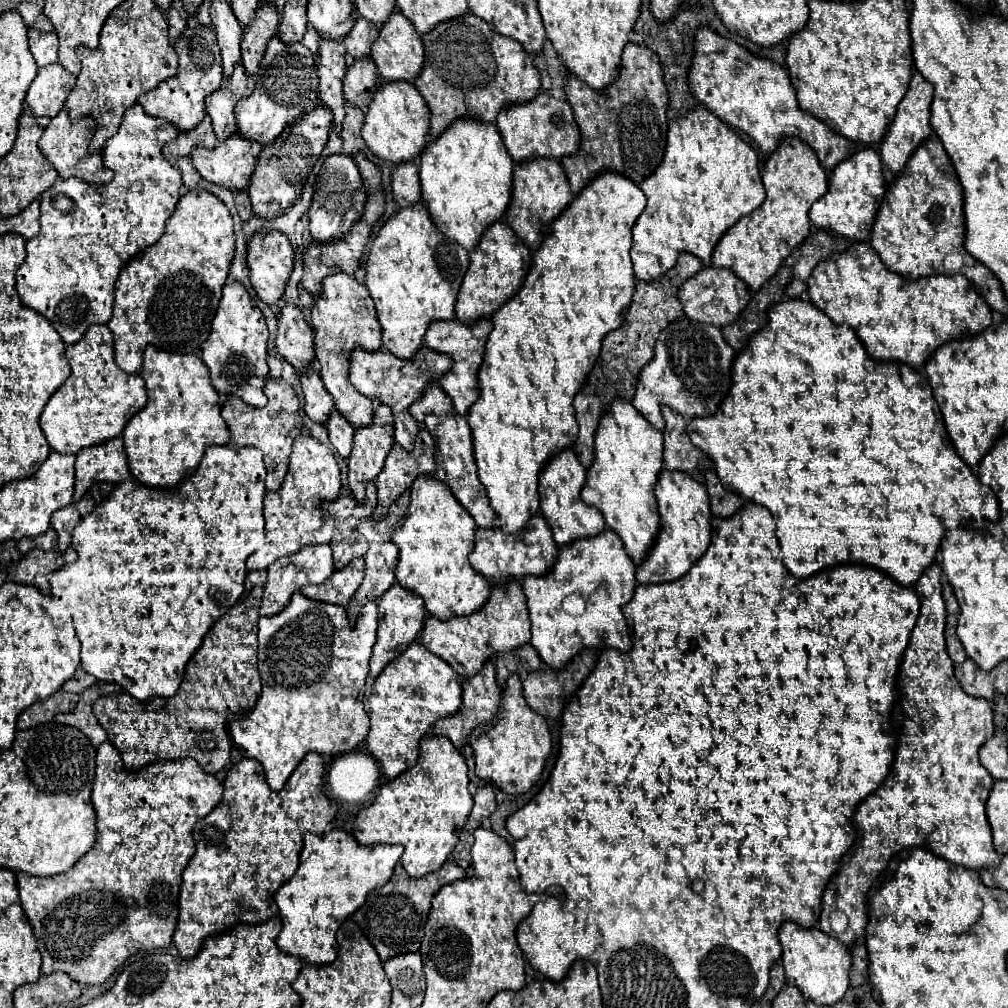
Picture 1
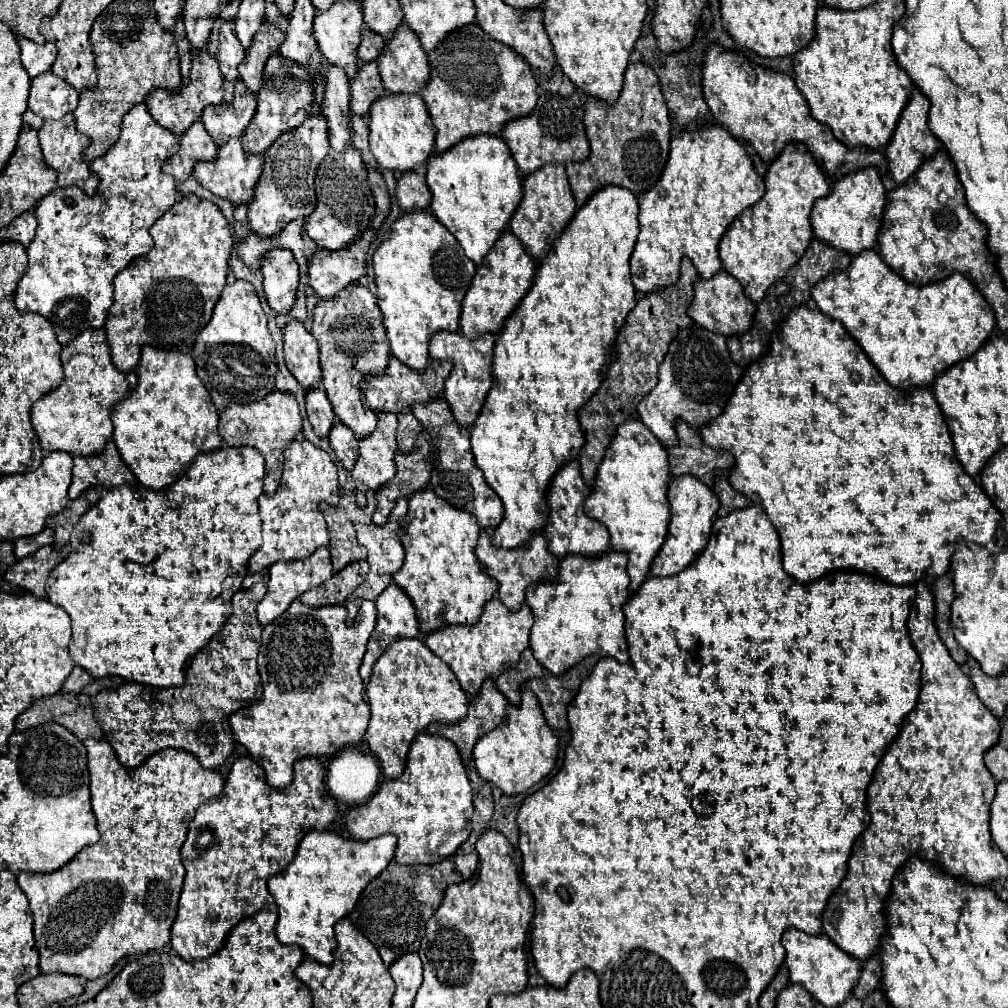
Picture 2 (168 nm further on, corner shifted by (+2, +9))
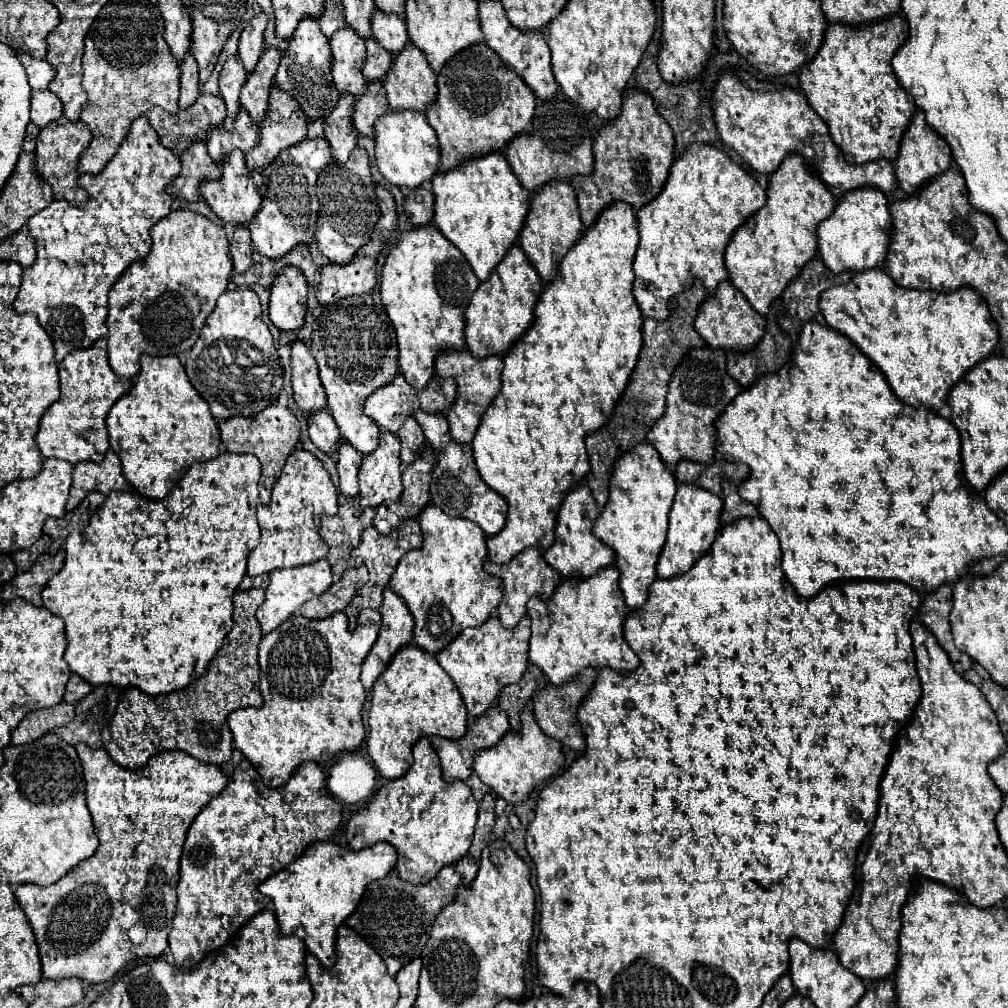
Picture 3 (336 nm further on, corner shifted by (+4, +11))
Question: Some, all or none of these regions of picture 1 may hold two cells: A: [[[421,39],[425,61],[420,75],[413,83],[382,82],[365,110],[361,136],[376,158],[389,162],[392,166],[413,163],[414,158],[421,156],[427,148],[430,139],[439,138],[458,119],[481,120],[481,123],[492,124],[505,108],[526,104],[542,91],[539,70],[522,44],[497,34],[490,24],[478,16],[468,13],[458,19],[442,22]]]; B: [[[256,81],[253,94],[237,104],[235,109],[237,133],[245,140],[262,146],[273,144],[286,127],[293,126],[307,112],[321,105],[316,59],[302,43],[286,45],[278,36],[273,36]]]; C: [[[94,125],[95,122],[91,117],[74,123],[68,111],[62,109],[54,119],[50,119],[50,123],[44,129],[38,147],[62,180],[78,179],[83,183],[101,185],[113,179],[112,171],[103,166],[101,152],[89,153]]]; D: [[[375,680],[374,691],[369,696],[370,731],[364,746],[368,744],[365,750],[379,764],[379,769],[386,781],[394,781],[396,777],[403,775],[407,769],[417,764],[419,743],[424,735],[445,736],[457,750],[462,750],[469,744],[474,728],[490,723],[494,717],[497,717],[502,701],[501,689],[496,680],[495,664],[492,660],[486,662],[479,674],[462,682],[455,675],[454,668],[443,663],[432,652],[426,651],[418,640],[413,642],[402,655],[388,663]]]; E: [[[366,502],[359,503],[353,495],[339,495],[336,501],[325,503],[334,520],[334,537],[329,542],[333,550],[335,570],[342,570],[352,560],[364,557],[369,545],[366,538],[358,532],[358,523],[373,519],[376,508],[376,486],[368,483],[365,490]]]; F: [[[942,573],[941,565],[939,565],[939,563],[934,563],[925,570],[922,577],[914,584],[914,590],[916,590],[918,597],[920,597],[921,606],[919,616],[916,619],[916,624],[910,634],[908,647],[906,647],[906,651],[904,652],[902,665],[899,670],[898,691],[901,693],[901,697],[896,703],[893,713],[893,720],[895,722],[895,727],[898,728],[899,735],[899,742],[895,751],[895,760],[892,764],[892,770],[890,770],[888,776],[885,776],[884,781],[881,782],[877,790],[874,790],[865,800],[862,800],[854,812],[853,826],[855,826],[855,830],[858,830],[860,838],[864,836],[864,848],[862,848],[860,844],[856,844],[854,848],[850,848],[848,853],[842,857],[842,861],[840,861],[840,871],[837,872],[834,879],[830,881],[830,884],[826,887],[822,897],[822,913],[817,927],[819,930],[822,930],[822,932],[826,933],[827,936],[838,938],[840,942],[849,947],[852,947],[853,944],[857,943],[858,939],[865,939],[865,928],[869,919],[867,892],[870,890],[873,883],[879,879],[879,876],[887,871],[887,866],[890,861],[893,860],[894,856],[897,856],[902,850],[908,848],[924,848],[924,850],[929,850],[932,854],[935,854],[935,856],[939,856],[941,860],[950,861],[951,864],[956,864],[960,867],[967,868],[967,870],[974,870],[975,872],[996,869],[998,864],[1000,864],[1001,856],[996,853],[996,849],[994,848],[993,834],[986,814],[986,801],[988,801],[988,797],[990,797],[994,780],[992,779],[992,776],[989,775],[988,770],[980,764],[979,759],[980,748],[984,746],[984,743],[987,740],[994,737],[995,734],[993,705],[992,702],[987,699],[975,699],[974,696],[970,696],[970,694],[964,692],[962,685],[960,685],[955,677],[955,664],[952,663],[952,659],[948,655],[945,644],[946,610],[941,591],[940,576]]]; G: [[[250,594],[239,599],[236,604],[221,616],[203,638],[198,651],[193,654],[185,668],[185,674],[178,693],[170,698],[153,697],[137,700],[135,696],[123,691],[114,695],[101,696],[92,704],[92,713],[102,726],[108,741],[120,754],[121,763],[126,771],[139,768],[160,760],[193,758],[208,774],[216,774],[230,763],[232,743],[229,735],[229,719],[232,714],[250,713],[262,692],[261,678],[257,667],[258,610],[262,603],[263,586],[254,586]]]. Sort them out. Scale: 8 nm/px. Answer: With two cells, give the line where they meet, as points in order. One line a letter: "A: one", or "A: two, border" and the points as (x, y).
A: two, border (413, 82), (413, 85), (429, 109), (428, 134), (430, 138)
B: one
C: one
D: two, border (462, 682), (461, 706), (459, 710), (452, 715), (438, 719), (430, 729), (430, 733)
E: one
F: one
G: one

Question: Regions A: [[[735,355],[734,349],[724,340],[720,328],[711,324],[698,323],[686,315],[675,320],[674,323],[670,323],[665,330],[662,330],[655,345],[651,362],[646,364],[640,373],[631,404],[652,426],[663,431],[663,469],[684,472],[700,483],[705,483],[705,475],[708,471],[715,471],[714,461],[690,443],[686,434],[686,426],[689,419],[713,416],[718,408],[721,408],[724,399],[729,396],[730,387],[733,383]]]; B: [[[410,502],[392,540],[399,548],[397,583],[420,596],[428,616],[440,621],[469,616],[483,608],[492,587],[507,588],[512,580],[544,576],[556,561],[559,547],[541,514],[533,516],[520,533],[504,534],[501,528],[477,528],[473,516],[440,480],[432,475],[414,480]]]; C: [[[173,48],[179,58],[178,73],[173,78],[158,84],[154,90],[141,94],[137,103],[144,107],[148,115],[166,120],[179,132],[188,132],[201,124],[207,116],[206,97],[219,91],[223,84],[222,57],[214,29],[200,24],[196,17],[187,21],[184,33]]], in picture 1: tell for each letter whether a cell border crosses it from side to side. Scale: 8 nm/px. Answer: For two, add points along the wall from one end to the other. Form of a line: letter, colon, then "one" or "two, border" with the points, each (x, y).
A: two, border (688, 419), (664, 405), (660, 409), (664, 420), (663, 431)
B: two, border (477, 528), (474, 533), (473, 550), (468, 555), (468, 561), (475, 571), (493, 585)
C: one

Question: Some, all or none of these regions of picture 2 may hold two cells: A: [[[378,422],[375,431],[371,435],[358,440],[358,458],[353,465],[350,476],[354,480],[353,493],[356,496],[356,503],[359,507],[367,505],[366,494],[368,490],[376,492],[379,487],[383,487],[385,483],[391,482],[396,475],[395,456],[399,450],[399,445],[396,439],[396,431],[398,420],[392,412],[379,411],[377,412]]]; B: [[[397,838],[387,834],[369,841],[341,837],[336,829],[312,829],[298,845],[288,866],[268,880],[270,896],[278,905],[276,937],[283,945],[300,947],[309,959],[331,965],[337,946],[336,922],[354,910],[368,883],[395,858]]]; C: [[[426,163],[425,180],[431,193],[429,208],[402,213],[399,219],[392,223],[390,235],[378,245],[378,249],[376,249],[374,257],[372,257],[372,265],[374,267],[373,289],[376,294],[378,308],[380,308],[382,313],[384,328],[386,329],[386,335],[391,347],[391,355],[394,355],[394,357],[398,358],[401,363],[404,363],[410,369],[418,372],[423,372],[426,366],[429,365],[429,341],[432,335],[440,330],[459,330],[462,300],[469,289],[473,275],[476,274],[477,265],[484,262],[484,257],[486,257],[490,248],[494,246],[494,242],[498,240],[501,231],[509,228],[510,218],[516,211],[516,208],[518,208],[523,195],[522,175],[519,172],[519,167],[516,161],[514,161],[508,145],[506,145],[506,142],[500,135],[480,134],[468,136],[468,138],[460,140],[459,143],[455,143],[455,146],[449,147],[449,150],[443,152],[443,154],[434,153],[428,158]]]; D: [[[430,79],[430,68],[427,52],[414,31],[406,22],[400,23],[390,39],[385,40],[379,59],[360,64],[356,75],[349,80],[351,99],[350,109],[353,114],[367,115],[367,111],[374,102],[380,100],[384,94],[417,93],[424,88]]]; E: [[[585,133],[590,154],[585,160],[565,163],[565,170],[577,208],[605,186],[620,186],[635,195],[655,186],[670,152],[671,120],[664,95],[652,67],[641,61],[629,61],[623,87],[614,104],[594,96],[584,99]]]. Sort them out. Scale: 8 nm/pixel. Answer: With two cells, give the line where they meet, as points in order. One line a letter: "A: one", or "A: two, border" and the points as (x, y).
A: one
B: one
C: two, border (428, 209), (457, 240), (463, 252), (476, 266)
D: two, border (375, 61), (381, 82), (387, 91)
E: one

